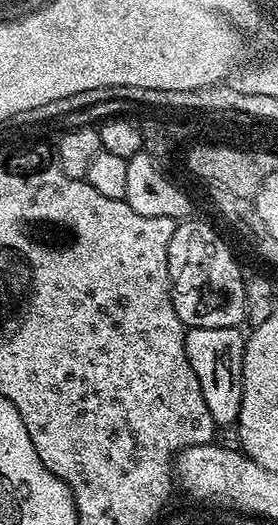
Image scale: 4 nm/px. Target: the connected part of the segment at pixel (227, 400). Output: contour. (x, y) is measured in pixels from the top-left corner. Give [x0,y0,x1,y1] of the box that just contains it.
[184,327,245,426]

